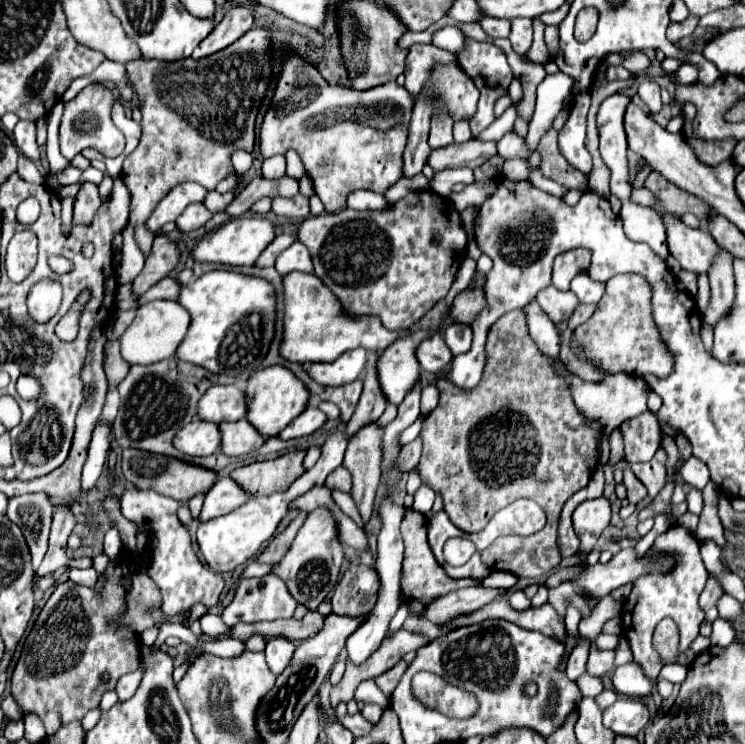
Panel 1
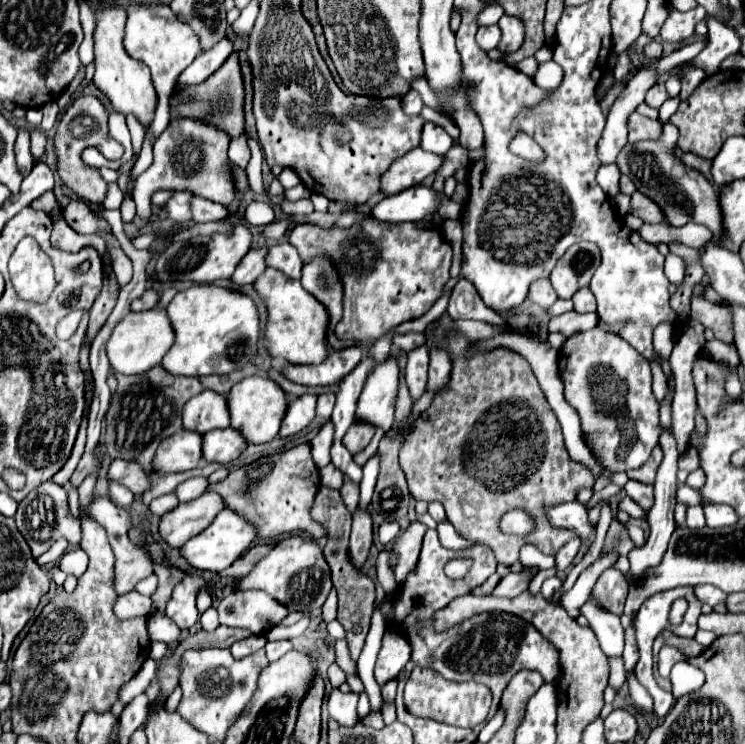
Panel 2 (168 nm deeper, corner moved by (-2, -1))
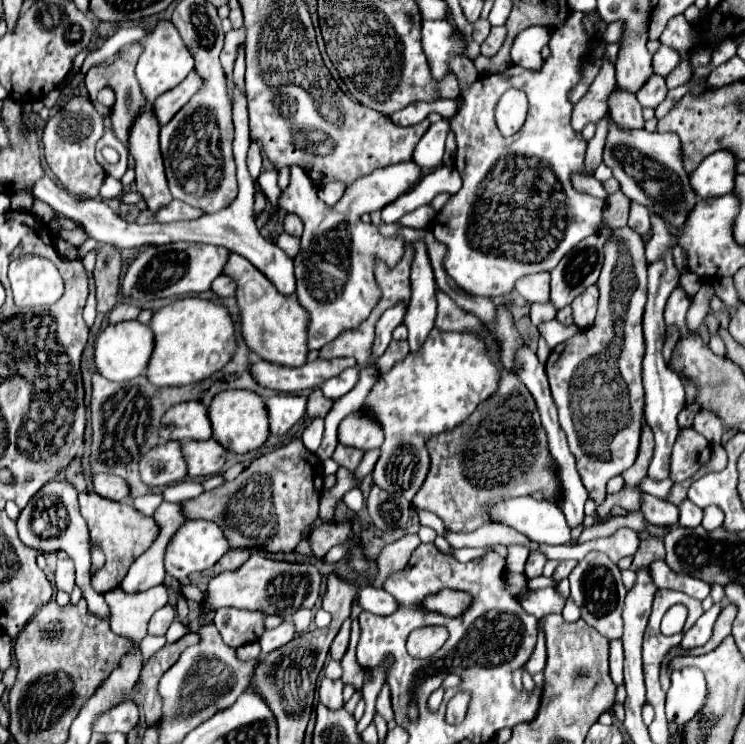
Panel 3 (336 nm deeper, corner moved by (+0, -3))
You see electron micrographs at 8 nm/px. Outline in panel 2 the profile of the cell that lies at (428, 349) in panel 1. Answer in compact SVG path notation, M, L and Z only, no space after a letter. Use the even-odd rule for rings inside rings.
M408 332L408 334L400 334L400 336L394 336L394 346L404 350L404 352L410 352L414 350L416 346L424 346L426 344L426 336L422 332Z

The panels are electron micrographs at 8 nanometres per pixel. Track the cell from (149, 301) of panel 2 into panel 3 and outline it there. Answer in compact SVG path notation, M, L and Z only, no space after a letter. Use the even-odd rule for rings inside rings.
M118 304L110 310L108 314L108 322L110 324L118 324L118 322L126 322L126 320L136 320L136 316L140 314L140 308L136 306L126 306L126 304Z

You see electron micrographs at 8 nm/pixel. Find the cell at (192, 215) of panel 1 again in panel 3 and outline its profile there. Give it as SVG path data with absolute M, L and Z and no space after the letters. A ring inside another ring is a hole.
M146 106L146 110L134 122L134 126L130 130L130 138L128 138L130 152L132 152L134 160L136 160L136 188L144 196L150 212L156 212L158 208L162 208L162 206L172 202L172 194L168 190L168 182L166 182L166 174L164 174L164 164L162 164L158 132L160 132L160 124L154 120L152 108Z

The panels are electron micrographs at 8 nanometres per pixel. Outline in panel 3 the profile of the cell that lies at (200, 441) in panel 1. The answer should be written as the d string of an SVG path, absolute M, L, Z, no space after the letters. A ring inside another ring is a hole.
M178 442L158 444L140 460L140 478L150 488L180 482L186 474L186 462Z

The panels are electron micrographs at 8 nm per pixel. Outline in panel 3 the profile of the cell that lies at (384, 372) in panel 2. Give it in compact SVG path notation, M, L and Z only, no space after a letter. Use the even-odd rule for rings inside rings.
M358 410L340 422L338 442L344 446L368 452L368 450L380 448L382 440L384 440L382 428L378 424L374 424L374 420L370 420L370 416L362 414L362 412L358 414Z

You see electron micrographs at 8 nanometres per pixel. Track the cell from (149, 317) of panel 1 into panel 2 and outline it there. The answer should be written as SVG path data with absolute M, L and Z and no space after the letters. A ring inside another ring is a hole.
M166 308L130 312L124 320L118 322L108 340L106 350L110 366L120 374L142 374L144 370L150 370L162 362L164 354L172 348L174 338L176 334L172 334L172 322L168 322Z

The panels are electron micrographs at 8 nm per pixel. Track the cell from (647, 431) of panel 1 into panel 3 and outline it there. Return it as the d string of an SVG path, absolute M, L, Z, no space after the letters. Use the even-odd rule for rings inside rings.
M624 226L624 228L618 228L618 230L612 230L612 236L606 240L606 248L604 248L604 268L602 268L602 274L600 274L600 280L598 280L598 290L600 290L600 300L598 300L598 316L594 320L594 324L586 330L586 332L580 332L572 338L568 338L566 342L558 344L552 352L550 352L550 358L546 362L546 374L548 374L548 380L550 380L550 390L552 390L552 396L554 396L554 404L558 408L558 416L560 416L560 428L566 432L566 438L568 438L568 446L570 446L570 452L576 456L576 464L578 464L578 474L582 476L582 484L586 484L586 490L590 492L590 500L596 502L596 506L604 504L606 500L606 482L614 476L620 476L626 468L630 468L638 456L638 446L640 446L640 430L642 430L642 414L644 414L644 386L642 386L642 356L644 356L644 336L642 336L642 312L644 312L644 306L646 306L646 266L648 266L648 260L646 260L646 254L644 254L644 240L640 234L636 234L632 228Z

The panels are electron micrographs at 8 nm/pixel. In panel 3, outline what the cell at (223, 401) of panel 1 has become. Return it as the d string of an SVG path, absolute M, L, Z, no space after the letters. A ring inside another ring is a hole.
M192 400L176 404L162 416L162 428L158 432L162 442L186 442L186 440L208 440L212 436L208 410L204 404Z

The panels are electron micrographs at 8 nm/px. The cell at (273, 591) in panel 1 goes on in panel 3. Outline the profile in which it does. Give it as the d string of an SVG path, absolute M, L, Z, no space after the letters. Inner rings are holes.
M220 608L214 616L214 624L224 644L234 650L248 642L256 642L262 636L264 632L262 620L264 620L262 612L248 612L238 608Z

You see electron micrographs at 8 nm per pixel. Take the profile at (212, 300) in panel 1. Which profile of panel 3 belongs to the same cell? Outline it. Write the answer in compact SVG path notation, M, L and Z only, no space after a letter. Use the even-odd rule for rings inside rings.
M178 298L154 312L148 326L154 334L154 350L146 368L146 378L158 388L200 382L222 370L236 350L234 324L228 310L208 300Z

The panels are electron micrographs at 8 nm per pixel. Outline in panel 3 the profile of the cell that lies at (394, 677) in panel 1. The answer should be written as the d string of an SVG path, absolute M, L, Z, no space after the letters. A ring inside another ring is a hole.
M386 684L382 686L382 690L378 692L378 698L376 698L376 714L380 714L386 722L394 718L392 704L390 704L390 688Z

